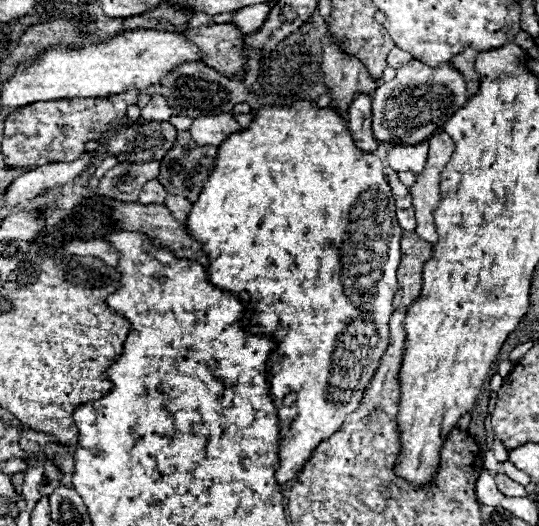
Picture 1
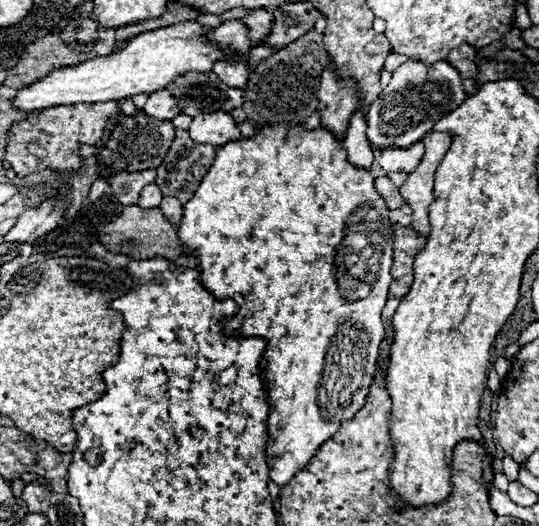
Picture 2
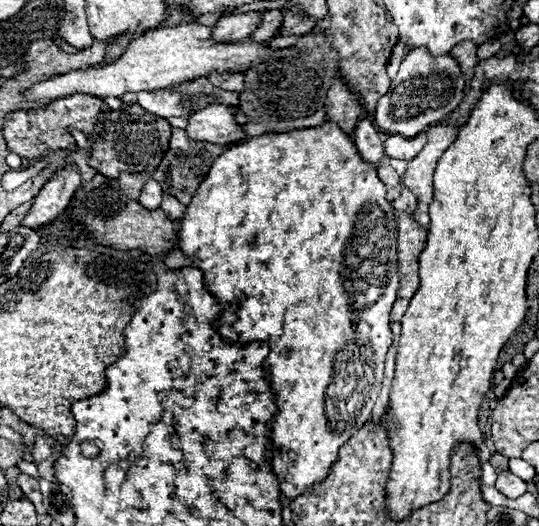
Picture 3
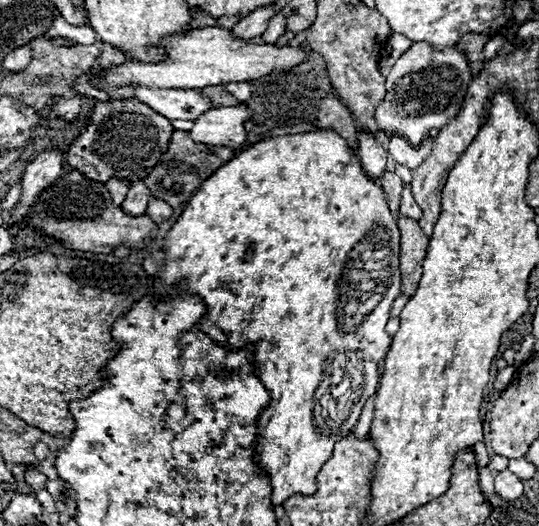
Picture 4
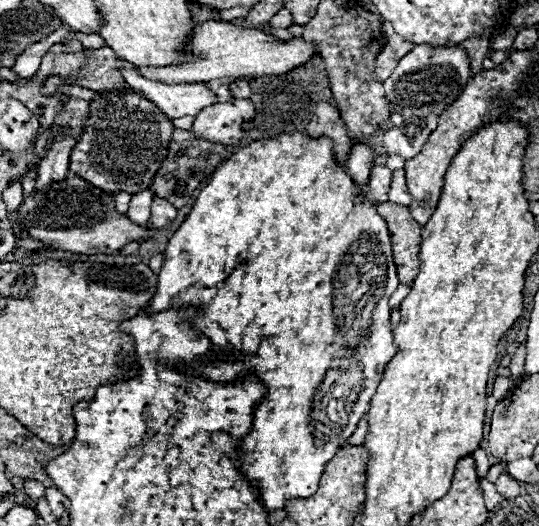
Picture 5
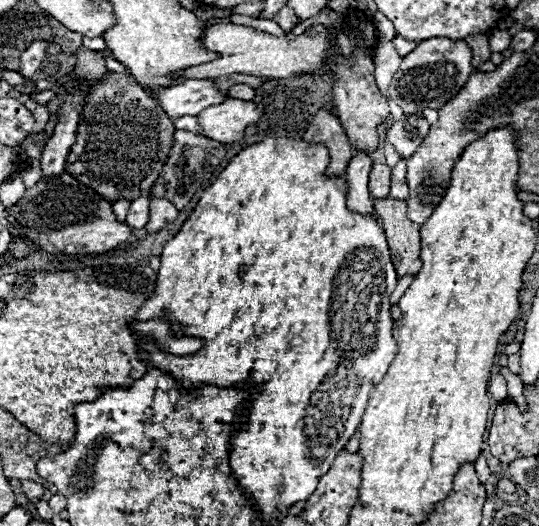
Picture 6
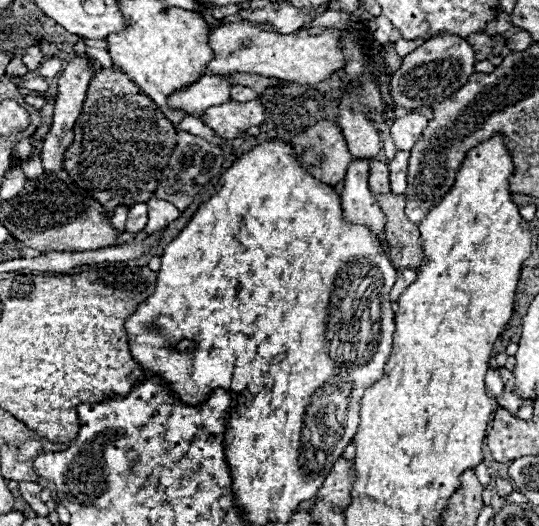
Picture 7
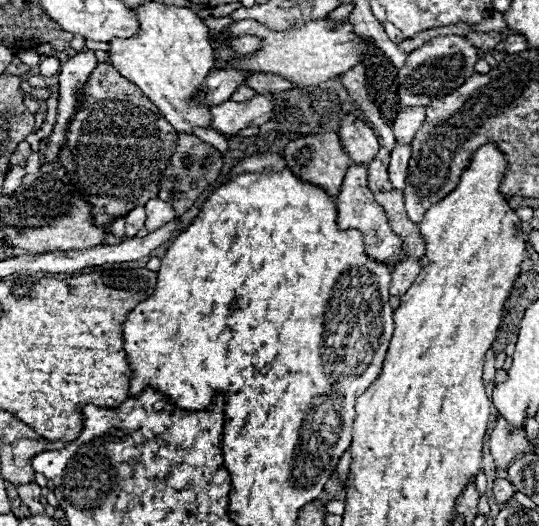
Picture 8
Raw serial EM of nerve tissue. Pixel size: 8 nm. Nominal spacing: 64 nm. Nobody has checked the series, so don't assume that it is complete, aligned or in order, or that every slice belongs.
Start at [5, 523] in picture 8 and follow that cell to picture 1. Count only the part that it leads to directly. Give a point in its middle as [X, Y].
[41, 519]

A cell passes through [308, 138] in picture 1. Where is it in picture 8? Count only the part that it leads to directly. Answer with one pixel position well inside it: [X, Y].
[264, 300]

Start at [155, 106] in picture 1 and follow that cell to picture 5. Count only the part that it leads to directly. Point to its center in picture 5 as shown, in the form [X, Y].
[175, 100]

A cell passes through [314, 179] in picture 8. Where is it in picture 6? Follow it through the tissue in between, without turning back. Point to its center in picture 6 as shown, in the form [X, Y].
[327, 129]

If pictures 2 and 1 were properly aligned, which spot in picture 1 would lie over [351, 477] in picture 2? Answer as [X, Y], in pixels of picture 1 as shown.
[354, 471]

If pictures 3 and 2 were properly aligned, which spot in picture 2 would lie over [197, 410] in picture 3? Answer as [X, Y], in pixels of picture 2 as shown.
[191, 406]

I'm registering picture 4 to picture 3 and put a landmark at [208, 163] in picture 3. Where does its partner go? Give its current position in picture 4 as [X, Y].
[211, 166]

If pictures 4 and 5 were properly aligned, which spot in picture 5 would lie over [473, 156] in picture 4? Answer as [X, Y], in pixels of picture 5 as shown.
[472, 145]

